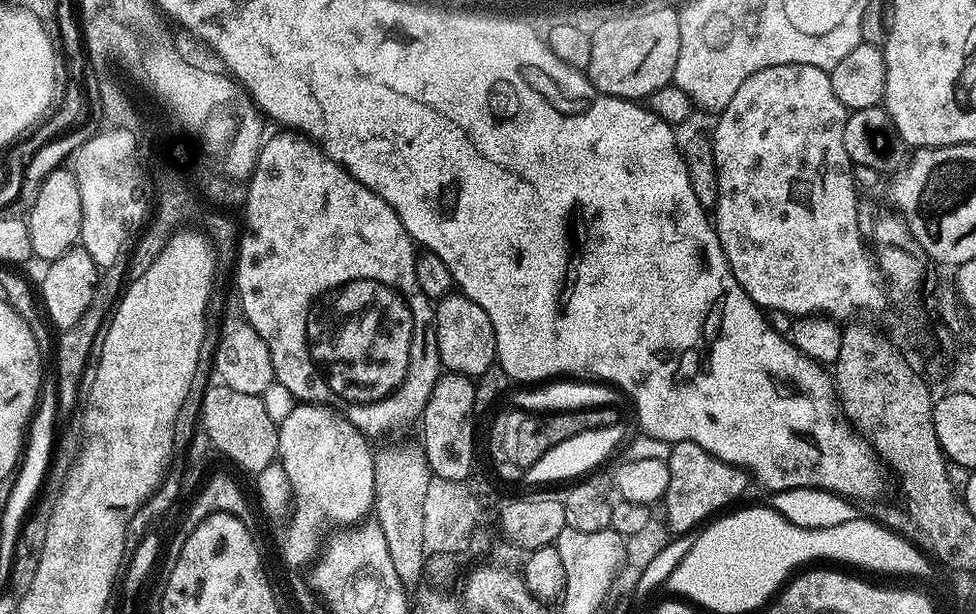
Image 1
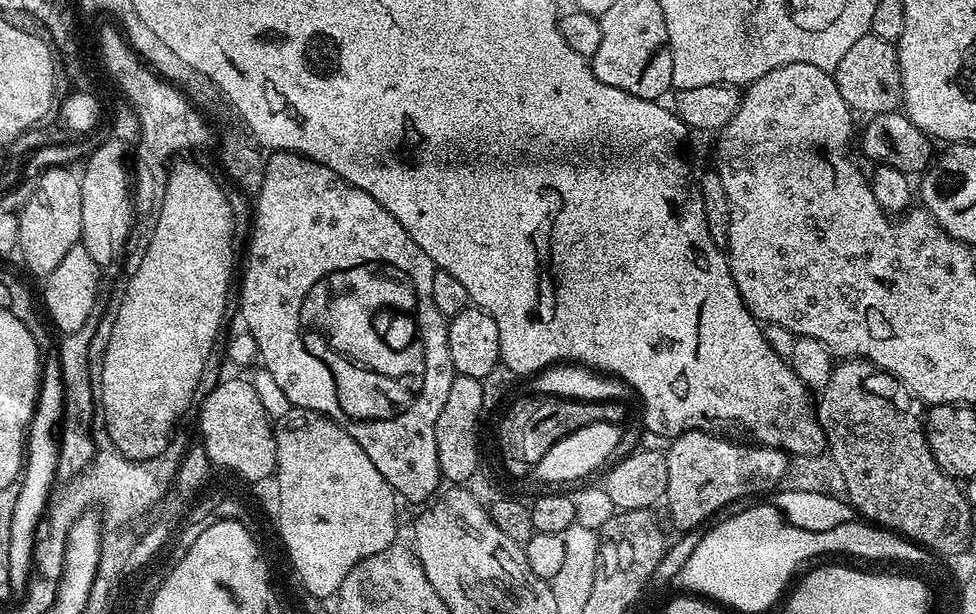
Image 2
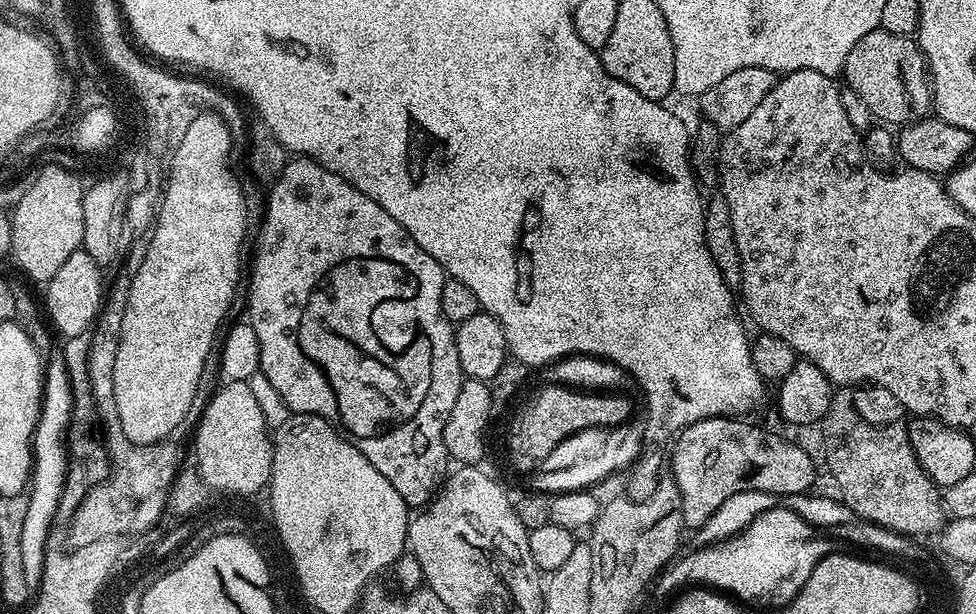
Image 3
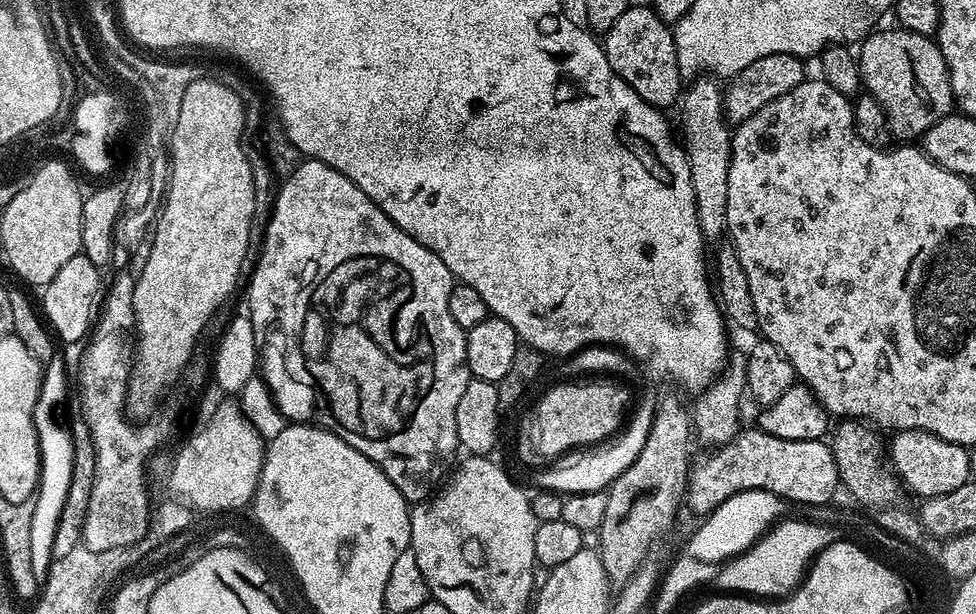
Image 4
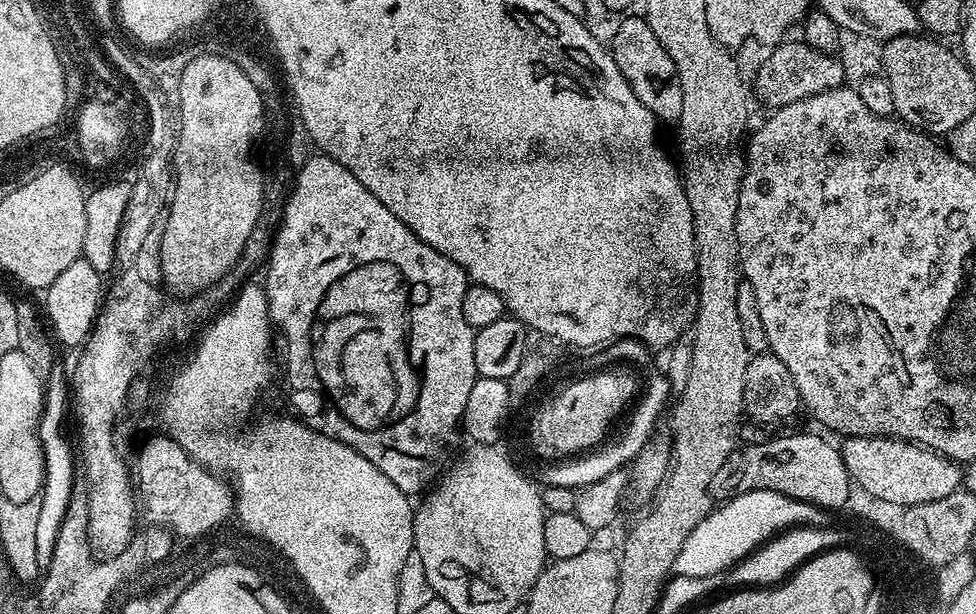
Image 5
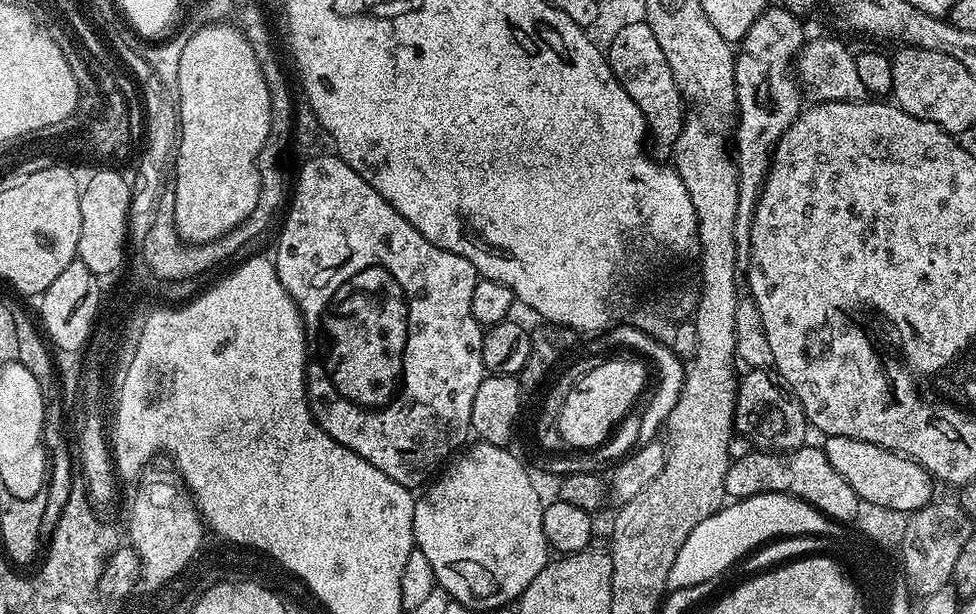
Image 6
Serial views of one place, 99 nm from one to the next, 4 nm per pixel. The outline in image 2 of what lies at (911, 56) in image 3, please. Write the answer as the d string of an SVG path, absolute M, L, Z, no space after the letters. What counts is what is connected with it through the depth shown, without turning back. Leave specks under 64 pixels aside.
M874 35L858 38L850 51L838 62L834 73L838 94L848 103L853 113L865 112L871 118L883 112L895 112L901 107L900 63L896 57L896 44Z

